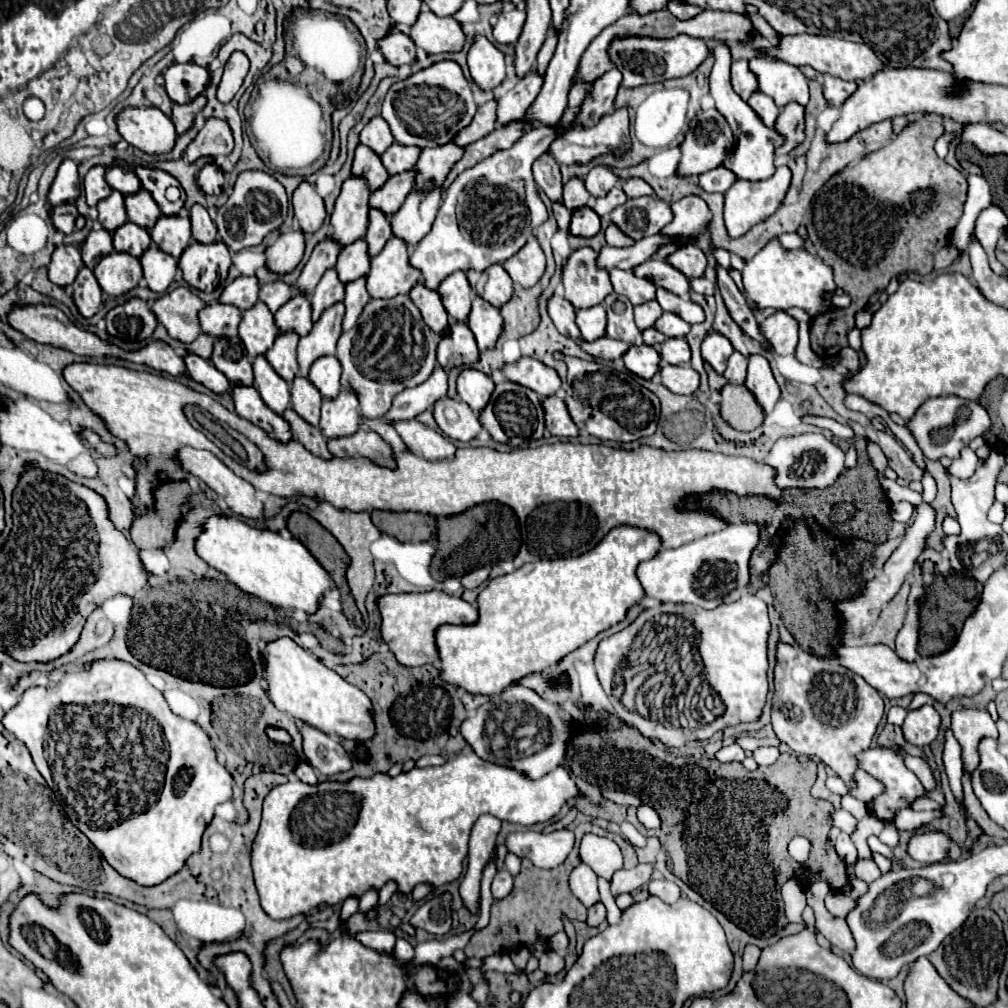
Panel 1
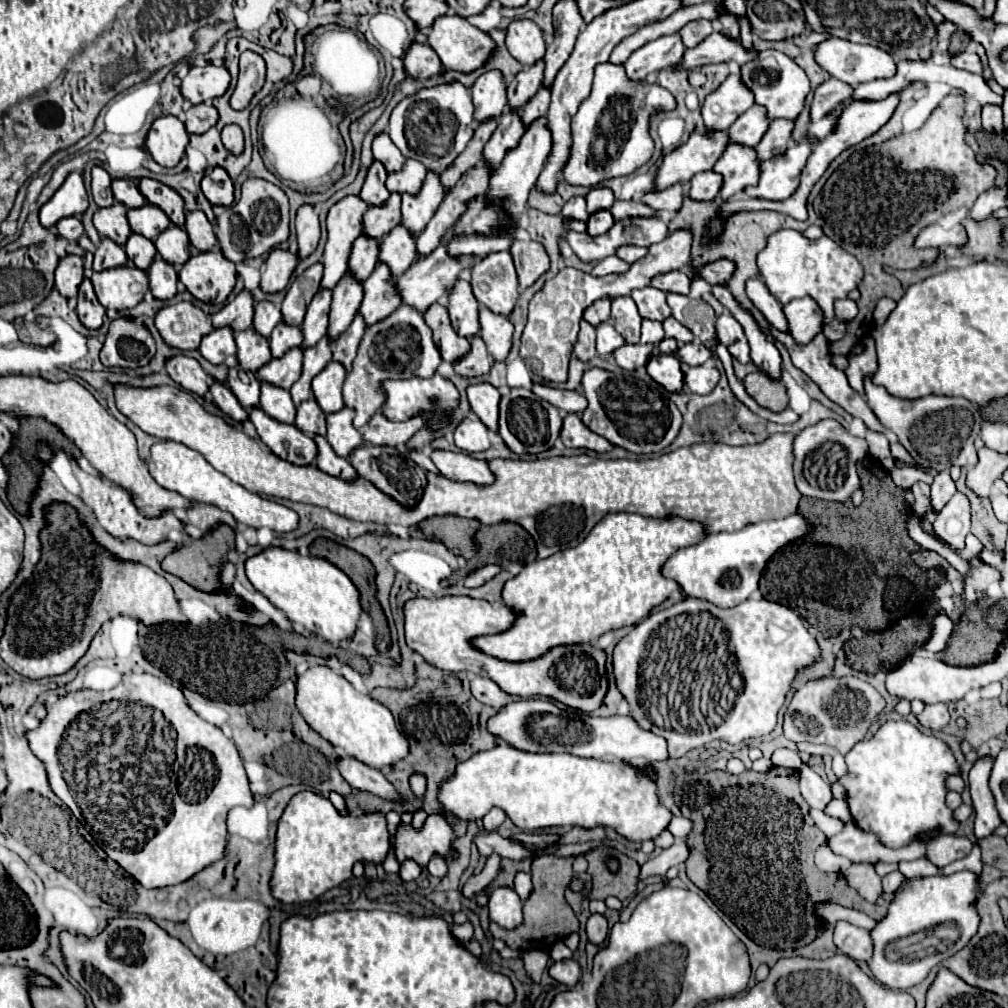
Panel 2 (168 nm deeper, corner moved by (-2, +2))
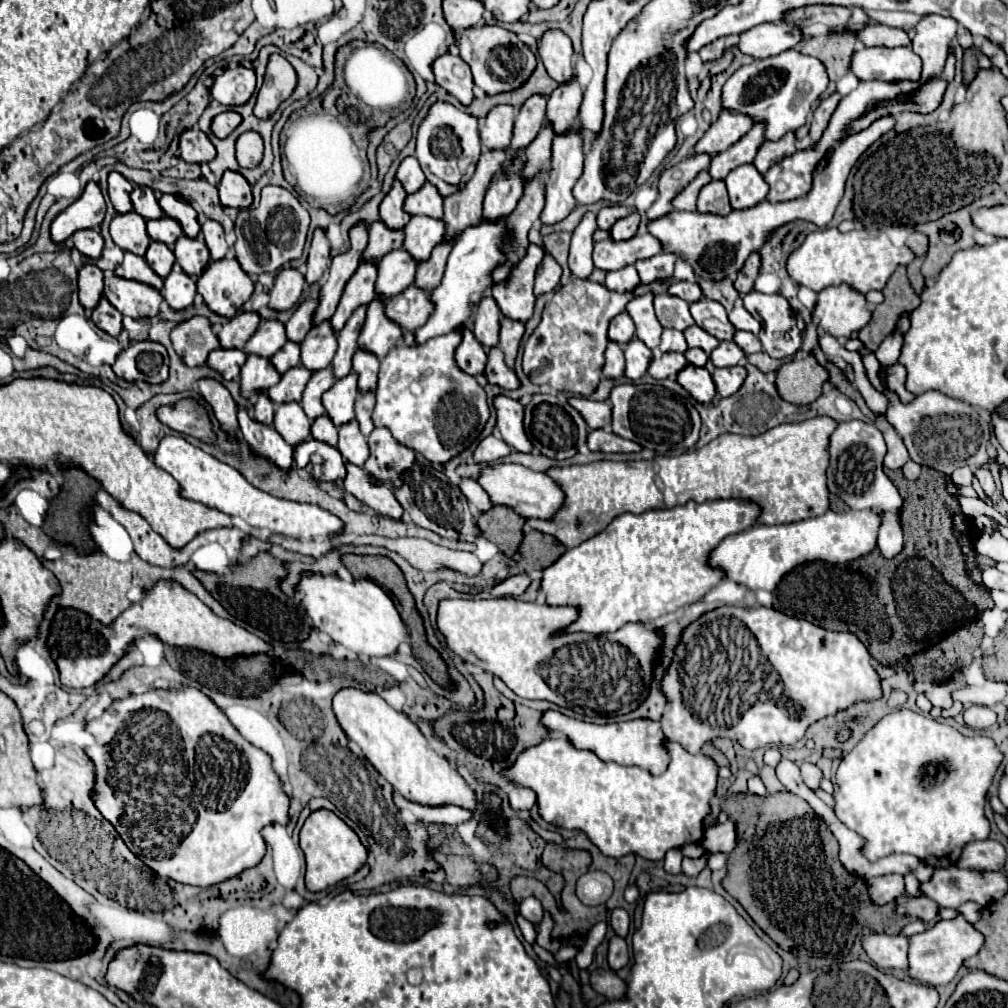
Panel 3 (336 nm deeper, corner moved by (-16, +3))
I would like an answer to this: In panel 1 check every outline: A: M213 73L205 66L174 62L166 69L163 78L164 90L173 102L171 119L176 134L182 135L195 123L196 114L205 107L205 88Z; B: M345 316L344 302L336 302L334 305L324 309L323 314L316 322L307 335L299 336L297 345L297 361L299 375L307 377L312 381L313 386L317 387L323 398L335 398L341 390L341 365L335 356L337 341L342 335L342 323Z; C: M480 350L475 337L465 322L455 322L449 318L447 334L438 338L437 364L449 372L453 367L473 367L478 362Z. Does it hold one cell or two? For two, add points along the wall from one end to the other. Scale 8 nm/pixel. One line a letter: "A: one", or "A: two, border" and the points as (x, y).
A: two, border (203, 93), (198, 94), (190, 102), (176, 102), (173, 104)
B: two, border (334, 355), (324, 354), (319, 357), (309, 367), (307, 376)
C: one

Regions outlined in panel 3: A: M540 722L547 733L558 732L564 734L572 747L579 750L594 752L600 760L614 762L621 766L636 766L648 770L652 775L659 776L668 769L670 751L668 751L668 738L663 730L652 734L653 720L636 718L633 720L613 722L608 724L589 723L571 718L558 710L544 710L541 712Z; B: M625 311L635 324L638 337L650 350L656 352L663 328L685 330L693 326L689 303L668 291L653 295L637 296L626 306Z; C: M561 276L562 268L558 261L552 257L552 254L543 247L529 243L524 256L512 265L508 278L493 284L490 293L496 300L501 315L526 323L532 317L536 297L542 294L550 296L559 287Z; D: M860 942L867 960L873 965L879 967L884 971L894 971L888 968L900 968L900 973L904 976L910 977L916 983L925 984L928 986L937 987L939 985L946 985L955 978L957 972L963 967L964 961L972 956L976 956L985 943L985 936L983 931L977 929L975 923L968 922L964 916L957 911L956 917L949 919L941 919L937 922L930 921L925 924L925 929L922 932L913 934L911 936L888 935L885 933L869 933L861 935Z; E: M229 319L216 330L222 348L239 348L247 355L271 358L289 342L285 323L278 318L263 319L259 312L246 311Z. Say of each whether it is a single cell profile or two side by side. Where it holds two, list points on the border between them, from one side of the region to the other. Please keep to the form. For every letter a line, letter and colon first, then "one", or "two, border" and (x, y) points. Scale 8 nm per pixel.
A: one
B: two, border (653, 295), (653, 311), (657, 321), (663, 327)
C: two, border (544, 249), (541, 261), (535, 269), (534, 284), (532, 286), (532, 291), (536, 296)
D: two, border (907, 937), (907, 966), (903, 973)
E: two, border (263, 319), (245, 342), (243, 349)

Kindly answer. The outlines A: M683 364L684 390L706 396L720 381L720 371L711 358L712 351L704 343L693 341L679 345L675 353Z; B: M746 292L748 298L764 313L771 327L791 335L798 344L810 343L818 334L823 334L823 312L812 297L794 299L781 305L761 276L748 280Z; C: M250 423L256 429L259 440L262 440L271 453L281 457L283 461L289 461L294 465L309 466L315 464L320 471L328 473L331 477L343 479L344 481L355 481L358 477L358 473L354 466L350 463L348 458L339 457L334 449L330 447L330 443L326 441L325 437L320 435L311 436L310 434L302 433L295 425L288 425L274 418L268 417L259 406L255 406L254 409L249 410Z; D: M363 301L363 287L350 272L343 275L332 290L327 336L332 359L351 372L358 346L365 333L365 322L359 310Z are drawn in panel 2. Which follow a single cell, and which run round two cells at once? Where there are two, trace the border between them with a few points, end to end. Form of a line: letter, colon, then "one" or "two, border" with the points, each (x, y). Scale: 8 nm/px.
A: two, border (711, 358), (695, 366), (684, 365)
B: two, border (783, 305), (782, 312), (791, 334)
C: two, border (313, 436), (313, 441), (317, 447), (315, 463)
D: two, border (358, 311), (349, 322), (345, 331), (331, 346)

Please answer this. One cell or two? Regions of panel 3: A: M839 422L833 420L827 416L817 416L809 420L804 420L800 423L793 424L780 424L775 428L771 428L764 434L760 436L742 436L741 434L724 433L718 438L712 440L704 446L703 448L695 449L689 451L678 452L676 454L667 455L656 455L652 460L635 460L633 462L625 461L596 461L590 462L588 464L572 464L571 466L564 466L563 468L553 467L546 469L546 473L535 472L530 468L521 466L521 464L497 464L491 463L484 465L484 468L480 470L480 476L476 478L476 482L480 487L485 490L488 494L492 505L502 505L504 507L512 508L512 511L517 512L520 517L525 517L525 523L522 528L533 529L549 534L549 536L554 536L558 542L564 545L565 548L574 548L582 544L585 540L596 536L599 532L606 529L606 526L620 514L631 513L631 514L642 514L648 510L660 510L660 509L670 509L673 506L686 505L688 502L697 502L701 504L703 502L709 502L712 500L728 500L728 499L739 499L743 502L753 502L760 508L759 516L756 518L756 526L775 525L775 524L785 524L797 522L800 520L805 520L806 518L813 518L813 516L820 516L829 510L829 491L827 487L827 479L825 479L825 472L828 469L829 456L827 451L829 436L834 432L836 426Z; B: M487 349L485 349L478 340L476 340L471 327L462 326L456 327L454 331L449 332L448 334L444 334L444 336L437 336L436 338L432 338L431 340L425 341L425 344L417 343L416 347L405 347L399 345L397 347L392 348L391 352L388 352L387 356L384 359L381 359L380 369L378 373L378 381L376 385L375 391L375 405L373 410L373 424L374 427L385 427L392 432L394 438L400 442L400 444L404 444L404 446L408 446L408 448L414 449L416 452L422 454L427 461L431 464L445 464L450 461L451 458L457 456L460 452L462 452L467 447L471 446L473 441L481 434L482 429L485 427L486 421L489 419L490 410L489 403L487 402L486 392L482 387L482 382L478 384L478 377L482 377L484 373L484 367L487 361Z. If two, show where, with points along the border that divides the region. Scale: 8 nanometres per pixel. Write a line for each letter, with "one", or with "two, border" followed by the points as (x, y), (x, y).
A: two, border (544, 473), (559, 488), (563, 498), (556, 511), (550, 517), (525, 518)
B: two, border (462, 327), (460, 329), (459, 342), (454, 350), (454, 359), (464, 371), (477, 378)

